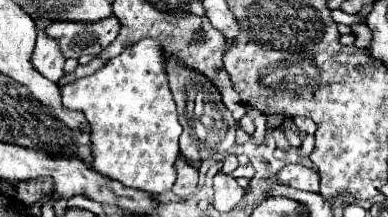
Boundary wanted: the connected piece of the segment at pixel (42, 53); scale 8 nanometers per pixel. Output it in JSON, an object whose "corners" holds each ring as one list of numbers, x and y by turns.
{"corners":[[40,32,38,40,36,40,36,52,32,54,34,68,42,76,50,78,52,82,58,82,64,76,64,72,62,72,64,62,66,62,66,58,64,58,58,42,54,38,48,38,46,32]]}

